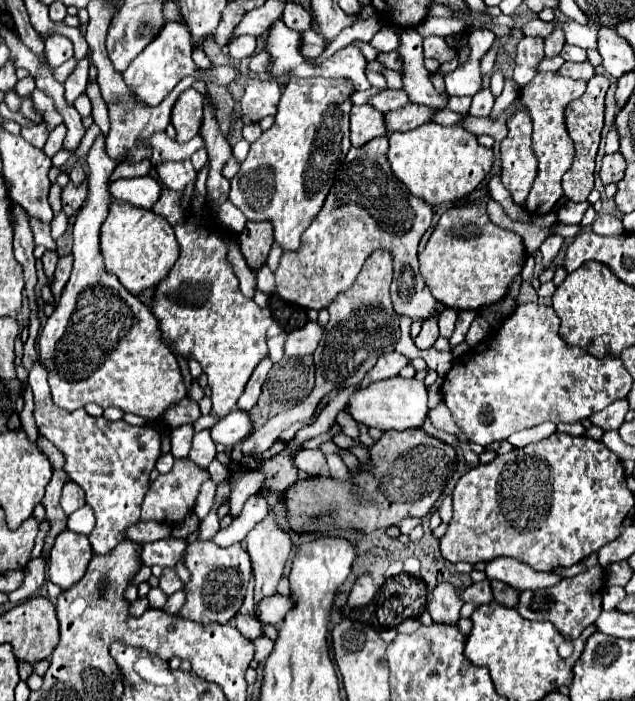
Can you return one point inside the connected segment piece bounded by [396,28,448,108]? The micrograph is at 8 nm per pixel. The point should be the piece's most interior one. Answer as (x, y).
(417, 84)

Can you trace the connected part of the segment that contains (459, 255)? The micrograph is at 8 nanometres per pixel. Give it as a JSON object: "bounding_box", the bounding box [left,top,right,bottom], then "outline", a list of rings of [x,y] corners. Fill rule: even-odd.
{"bounding_box":[418,202,526,310],"outline":[[[482,202],[448,208],[440,216],[424,252],[418,254],[418,260],[420,274],[440,304],[452,310],[478,310],[506,296],[512,278],[520,274],[526,262],[526,250],[524,238],[496,226]],[[470,234],[476,234],[476,238],[468,238]]]}

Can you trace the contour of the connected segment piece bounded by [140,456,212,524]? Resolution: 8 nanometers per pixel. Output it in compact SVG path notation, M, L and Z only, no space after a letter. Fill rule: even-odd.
M188 456L186 458L176 458L174 466L168 474L158 476L150 490L144 496L142 502L142 522L160 522L160 524L178 524L184 522L186 516L190 516L194 512L196 506L196 498L200 494L200 488L206 480L210 480L210 472L208 468L200 468L196 462L192 462Z

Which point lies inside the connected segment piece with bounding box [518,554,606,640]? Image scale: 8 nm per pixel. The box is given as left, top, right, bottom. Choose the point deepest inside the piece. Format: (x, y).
(572, 604)

